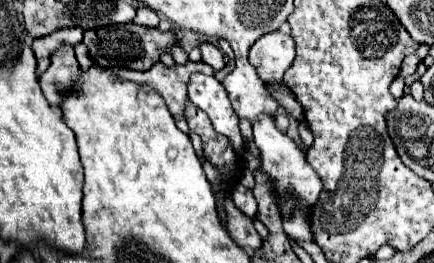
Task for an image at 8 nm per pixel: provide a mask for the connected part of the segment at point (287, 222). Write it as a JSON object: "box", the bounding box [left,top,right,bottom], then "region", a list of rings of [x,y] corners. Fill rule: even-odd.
{"box":[253,114,323,242],"region":[[[261,114],[253,122],[253,136],[255,136],[255,144],[259,146],[261,156],[263,156],[261,166],[275,180],[275,188],[279,192],[279,208],[281,208],[281,216],[283,216],[283,228],[285,228],[287,236],[291,236],[295,240],[311,242],[313,236],[311,236],[309,214],[311,214],[311,206],[319,198],[319,192],[323,190],[319,176],[315,174],[315,170],[309,168],[309,164],[305,160],[305,152],[287,134],[279,132],[275,128],[273,116]]]}

